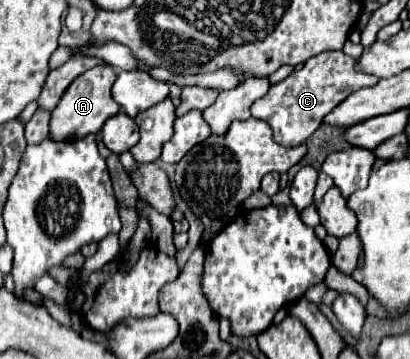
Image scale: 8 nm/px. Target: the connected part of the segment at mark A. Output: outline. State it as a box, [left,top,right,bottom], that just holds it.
[50,66,120,142]

